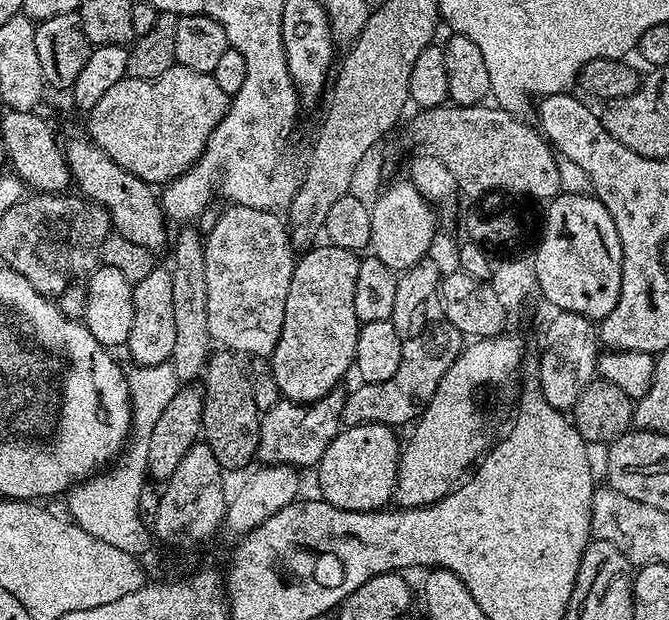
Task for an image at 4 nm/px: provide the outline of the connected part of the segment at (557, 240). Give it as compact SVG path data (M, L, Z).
M561 192L547 201L548 213L544 216L544 233L540 245L534 250L536 261L536 287L543 299L560 308L561 312L582 314L587 320L599 322L614 310L622 290L622 242L618 238L618 226L610 218L610 210L602 206L596 195L583 196Z

